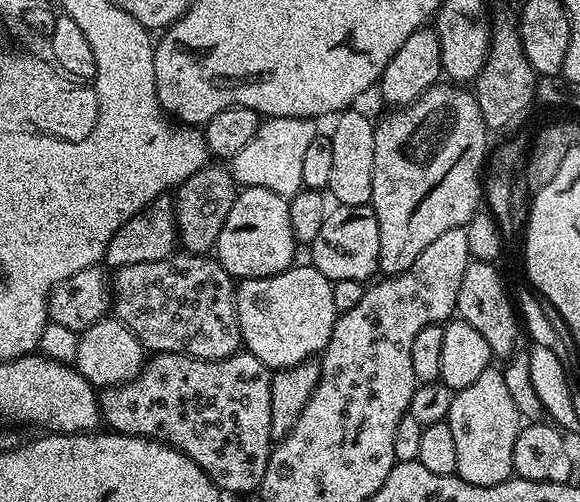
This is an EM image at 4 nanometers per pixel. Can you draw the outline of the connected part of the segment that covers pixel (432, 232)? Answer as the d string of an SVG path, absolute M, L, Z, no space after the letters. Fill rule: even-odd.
M437 82L423 92L412 104L406 104L397 107L389 116L384 116L375 125L376 133L374 134L374 182L372 183L372 203L371 207L374 214L378 218L378 234L380 235L380 245L378 246L378 258L380 259L379 271L385 277L399 276L400 273L410 270L410 266L418 258L418 254L422 254L422 250L426 250L426 246L430 246L430 242L434 242L434 238L446 234L446 230L454 230L455 228L464 228L469 218L475 216L482 204L482 169L486 164L486 153L489 151L488 136L490 130L484 125L482 118L482 110L478 110L478 102L475 95L471 91L468 92L464 86L457 86L452 82Z

